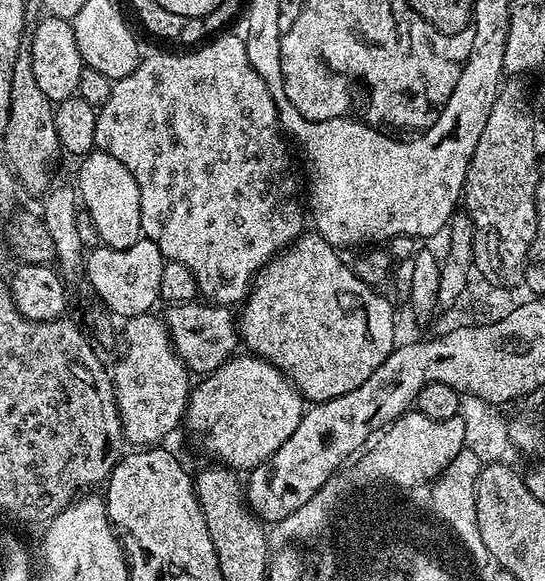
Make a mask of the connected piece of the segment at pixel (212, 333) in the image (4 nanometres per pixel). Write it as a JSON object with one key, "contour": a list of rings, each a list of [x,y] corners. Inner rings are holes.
{"contour":[[[202,300],[180,301],[166,306],[165,322],[180,360],[192,374],[206,375],[236,356],[241,338],[237,328],[237,317],[226,305],[212,305]]]}

